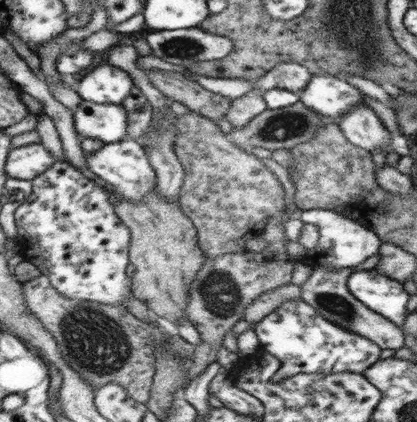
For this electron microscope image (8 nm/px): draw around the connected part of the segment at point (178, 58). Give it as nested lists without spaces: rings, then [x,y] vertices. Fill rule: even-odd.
[[[200,27],[150,30],[145,37],[153,55],[186,69],[195,62],[221,60],[234,48],[234,42],[229,37],[211,34]]]

